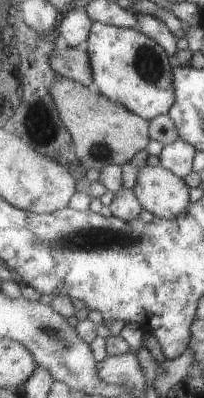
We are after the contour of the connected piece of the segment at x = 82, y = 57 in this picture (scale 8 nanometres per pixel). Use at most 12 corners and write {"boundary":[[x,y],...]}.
{"boundary":[[84,47],[55,49],[59,77],[94,88],[92,60]]}

